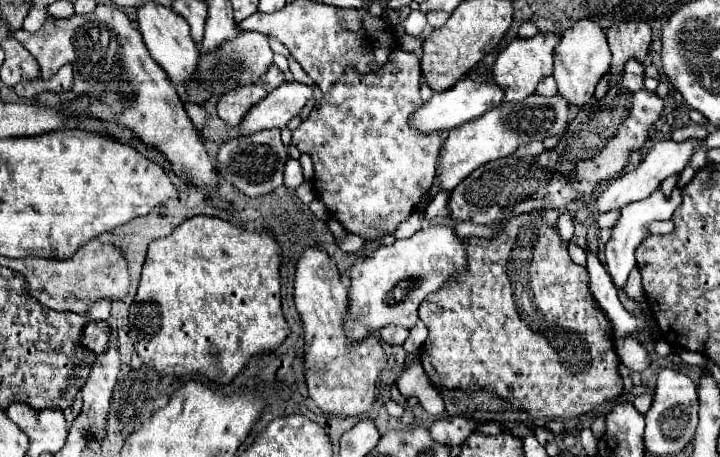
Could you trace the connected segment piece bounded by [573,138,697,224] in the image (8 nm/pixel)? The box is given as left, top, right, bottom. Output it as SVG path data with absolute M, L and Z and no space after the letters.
M693 138L687 140L687 142L683 142L683 144L677 144L677 142L673 142L673 140L657 142L657 144L645 154L643 162L641 162L635 170L625 172L623 176L611 180L609 186L605 188L605 192L603 192L601 196L597 196L597 200L587 202L587 204L583 204L581 208L577 208L577 210L573 212L573 220L575 220L577 224L583 224L583 222L587 222L589 218L593 218L593 216L597 216L597 214L603 214L603 212L609 212L609 210L619 210L621 206L625 206L625 204L629 204L629 202L647 198L653 190L659 188L659 184L661 184L665 178L669 178L669 176L675 174L675 172L681 172L681 170L687 166L687 162L689 162L689 158L691 158L691 154L693 154L695 142L697 142L697 140L693 140Z

